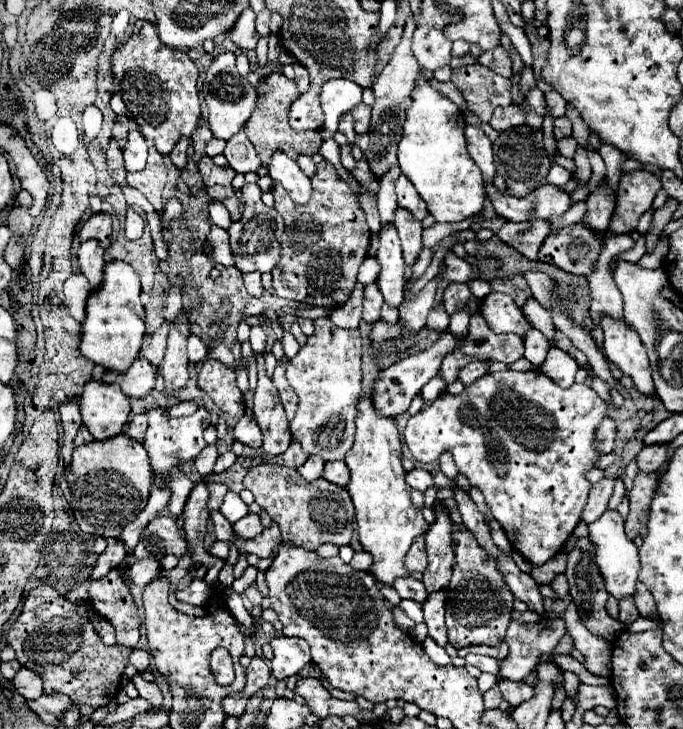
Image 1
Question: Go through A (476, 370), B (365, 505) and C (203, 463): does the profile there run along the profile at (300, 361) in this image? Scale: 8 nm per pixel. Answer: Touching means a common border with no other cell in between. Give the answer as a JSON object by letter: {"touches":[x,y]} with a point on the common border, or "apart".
{"A":"apart","B":{"touches":[355,427]},"C":"apart"}

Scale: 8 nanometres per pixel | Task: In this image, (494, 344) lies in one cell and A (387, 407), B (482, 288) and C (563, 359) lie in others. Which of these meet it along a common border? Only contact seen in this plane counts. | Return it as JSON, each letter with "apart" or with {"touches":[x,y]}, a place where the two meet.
{"A":{"touches":[447,354]},"B":"apart","C":"apart"}

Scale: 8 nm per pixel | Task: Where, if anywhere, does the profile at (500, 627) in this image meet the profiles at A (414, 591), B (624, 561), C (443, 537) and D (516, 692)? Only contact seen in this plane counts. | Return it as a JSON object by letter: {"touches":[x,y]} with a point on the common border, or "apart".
{"A":"apart","B":"apart","C":{"touches":[453,556]},"D":"apart"}

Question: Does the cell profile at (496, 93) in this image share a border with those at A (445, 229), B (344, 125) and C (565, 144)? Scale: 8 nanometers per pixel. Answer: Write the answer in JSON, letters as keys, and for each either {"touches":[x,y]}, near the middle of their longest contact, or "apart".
{"A":"apart","B":"apart","C":"apart"}

